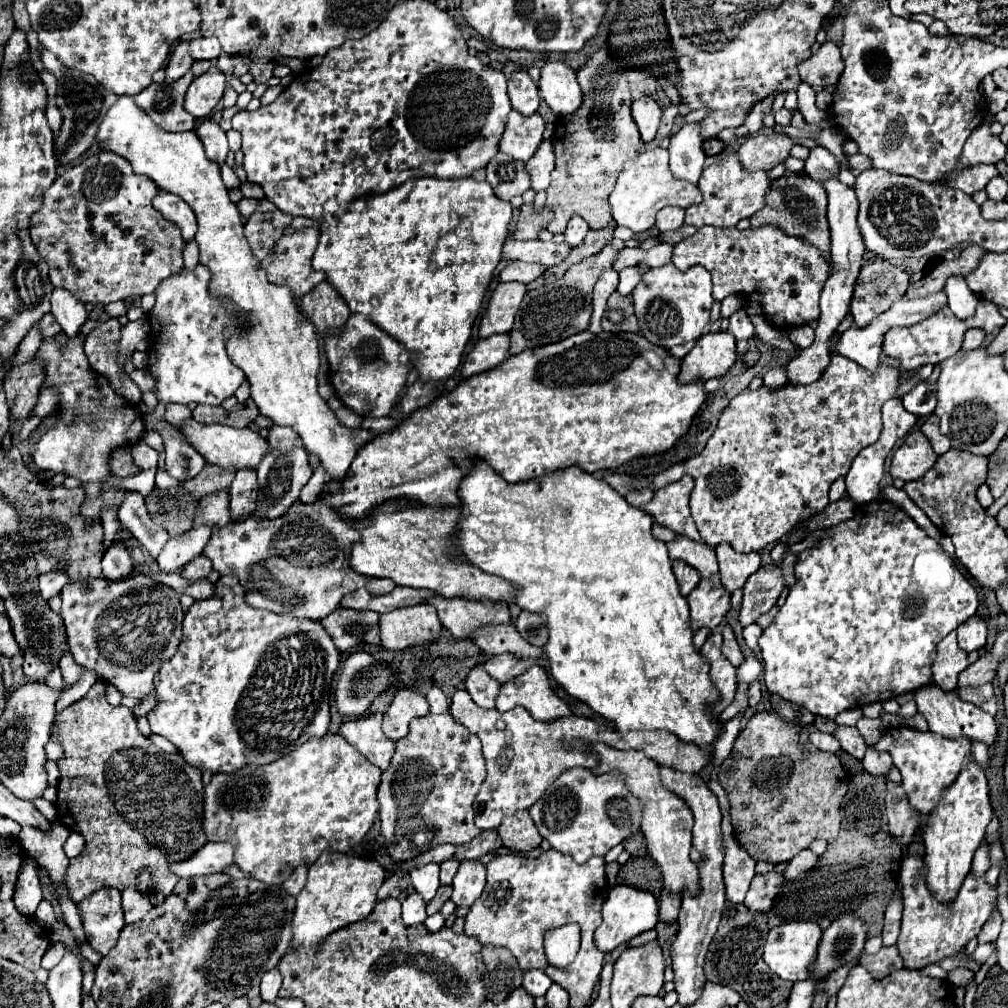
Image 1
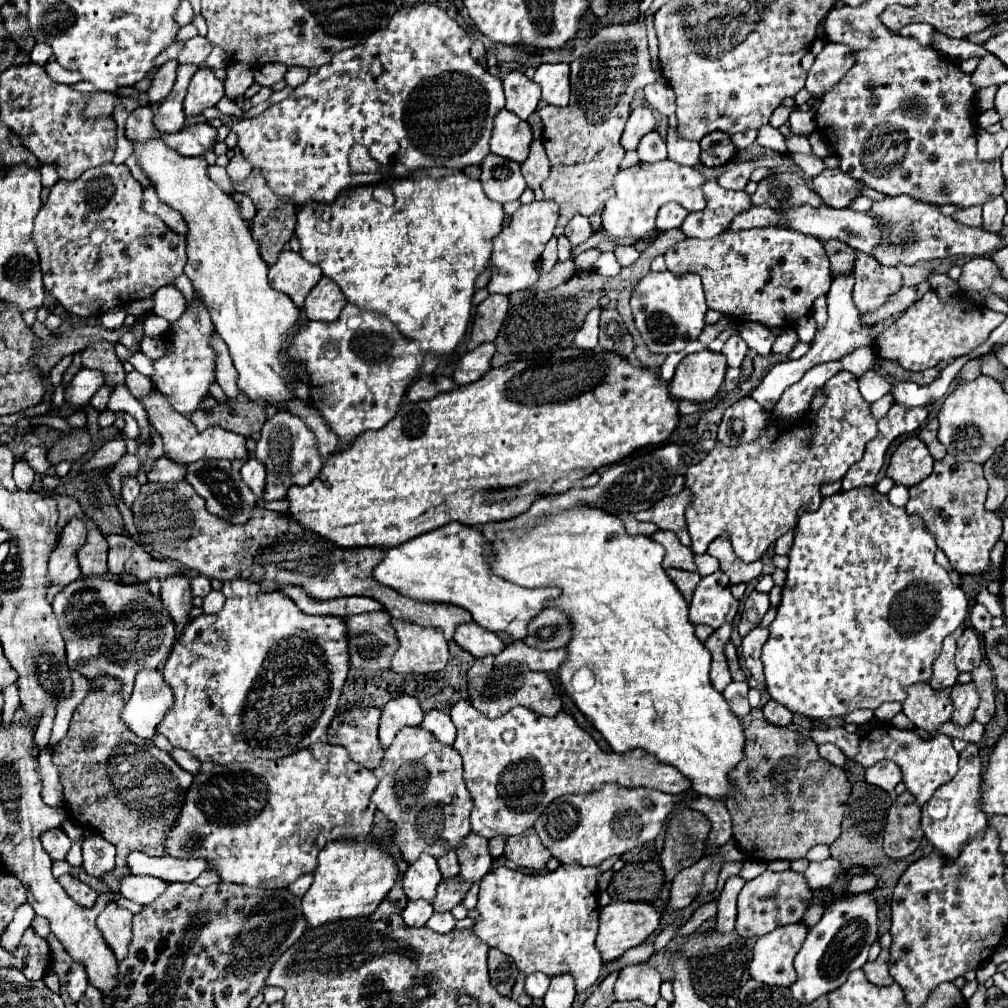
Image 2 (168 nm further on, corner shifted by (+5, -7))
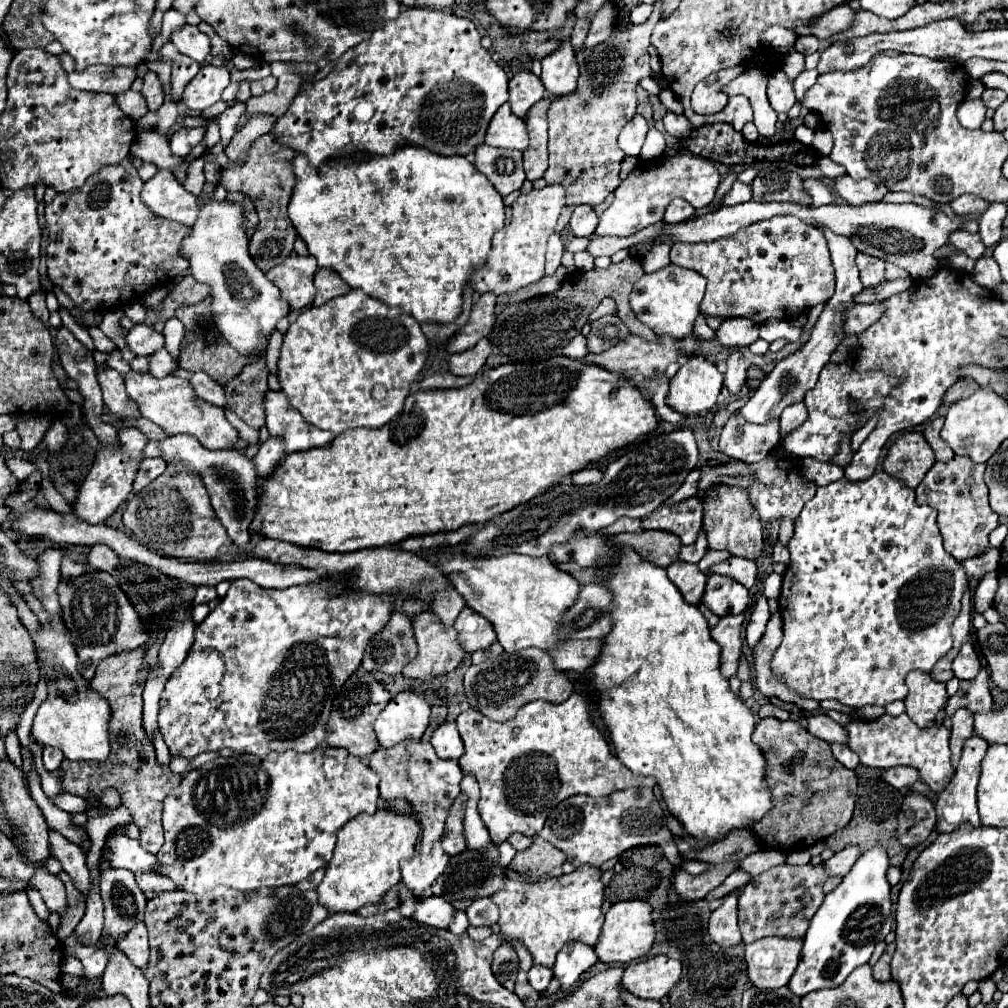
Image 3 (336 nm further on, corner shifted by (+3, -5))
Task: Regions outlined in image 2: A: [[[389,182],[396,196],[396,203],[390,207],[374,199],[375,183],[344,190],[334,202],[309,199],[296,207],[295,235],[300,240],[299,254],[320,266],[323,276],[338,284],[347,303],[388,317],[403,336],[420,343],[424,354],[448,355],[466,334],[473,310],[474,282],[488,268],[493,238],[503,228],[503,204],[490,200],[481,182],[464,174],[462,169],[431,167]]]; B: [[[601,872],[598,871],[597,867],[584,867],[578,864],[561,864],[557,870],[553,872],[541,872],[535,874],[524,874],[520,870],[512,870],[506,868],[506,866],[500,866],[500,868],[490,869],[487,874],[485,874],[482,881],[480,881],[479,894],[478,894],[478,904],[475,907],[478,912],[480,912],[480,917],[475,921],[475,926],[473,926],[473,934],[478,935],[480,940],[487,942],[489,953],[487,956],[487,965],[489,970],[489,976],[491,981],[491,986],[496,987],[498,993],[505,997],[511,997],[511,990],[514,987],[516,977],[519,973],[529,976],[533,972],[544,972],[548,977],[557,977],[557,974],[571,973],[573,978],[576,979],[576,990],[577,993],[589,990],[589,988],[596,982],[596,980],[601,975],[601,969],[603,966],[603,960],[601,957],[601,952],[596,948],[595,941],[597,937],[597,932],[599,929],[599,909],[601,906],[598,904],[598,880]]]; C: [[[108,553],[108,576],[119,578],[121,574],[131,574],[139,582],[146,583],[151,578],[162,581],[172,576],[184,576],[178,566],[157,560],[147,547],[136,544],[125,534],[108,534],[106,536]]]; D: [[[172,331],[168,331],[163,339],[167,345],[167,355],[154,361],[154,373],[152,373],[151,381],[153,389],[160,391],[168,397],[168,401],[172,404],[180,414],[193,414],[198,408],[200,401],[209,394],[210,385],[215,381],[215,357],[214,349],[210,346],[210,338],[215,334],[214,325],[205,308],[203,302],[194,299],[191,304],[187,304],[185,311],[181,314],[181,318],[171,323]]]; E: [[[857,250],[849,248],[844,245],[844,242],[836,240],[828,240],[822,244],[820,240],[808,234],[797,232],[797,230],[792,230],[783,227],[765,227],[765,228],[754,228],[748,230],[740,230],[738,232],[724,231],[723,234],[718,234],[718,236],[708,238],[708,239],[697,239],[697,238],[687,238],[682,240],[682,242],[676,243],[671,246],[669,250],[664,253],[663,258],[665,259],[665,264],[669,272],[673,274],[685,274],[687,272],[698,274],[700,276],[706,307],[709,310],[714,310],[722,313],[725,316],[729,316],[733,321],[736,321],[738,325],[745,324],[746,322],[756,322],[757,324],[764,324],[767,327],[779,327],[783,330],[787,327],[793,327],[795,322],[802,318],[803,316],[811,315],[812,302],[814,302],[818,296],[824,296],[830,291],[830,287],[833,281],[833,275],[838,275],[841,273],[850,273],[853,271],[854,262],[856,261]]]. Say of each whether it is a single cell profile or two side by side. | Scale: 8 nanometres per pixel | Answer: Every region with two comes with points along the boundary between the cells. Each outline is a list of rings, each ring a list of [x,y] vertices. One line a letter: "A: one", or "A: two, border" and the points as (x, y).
A: one
B: two, border (491, 947), (503, 951), (515, 963), (519, 972)
C: one
D: one
E: two, border (824, 243), (823, 246), (829, 259), (830, 271), (833, 274)

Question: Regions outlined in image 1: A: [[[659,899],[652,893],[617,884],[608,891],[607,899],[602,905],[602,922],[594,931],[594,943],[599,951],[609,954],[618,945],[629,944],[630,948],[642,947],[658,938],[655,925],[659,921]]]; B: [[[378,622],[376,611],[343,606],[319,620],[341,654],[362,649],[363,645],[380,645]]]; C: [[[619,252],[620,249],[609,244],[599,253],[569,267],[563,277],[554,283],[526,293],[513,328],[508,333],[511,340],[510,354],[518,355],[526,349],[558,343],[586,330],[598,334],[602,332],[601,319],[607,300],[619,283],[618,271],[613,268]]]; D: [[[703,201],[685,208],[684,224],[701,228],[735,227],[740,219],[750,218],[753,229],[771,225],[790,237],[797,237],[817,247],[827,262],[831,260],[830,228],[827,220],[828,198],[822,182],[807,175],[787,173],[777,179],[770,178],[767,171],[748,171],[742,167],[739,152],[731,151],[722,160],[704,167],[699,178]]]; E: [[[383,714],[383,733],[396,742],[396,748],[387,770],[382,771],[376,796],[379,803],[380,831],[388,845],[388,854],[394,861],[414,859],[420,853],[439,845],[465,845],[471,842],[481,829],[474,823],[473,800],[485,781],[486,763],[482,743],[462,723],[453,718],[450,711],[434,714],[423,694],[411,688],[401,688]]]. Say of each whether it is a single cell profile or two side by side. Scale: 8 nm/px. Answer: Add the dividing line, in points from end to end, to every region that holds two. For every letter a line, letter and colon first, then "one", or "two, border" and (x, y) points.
A: two, border (654, 928), (640, 932), (627, 942)
B: one
C: two, border (612, 268), (606, 269), (598, 277), (592, 288), (592, 311), (588, 329)
D: two, border (774, 179), (765, 195), (764, 205), (749, 217)
E: two, border (429, 713), (415, 717), (408, 724), (407, 733), (396, 742)

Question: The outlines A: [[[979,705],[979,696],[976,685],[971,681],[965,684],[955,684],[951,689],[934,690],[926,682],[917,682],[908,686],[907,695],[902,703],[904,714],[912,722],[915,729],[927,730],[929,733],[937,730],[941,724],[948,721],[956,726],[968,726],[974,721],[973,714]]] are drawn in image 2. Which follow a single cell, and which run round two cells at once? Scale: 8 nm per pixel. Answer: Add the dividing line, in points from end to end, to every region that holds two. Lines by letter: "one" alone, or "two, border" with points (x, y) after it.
A: two, border (951, 689), (952, 705), (951, 720)

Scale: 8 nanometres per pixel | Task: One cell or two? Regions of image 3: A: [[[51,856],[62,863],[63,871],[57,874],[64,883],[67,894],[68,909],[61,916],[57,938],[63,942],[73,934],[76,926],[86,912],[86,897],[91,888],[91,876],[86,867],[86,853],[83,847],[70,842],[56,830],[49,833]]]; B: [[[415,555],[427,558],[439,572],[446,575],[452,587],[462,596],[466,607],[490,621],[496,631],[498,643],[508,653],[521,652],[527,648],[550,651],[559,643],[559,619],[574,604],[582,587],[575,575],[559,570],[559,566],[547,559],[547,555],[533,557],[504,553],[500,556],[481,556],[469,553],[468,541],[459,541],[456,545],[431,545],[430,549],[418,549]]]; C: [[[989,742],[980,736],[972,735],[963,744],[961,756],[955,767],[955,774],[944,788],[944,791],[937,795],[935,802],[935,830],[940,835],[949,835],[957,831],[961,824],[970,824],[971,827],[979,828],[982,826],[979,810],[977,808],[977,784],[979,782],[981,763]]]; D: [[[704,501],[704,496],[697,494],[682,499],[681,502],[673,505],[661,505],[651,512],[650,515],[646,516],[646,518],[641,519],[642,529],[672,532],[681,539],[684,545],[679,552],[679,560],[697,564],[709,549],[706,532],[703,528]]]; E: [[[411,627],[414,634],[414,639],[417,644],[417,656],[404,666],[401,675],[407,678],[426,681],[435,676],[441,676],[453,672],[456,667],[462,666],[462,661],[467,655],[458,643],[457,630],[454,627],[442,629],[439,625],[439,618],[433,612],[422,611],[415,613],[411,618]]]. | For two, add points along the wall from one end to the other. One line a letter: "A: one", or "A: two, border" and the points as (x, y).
A: two, border (63, 871), (73, 883), (84, 895)
B: one
C: one
D: two, border (702, 526), (698, 531), (695, 541), (684, 546)
E: one

